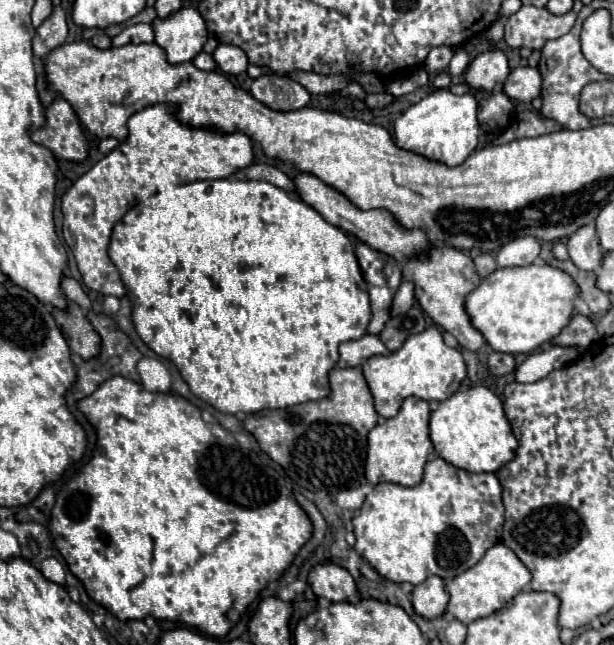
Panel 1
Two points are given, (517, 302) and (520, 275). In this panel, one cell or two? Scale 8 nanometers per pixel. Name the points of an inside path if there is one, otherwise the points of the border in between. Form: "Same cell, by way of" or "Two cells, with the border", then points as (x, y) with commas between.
Same cell, by way of (520, 289)

